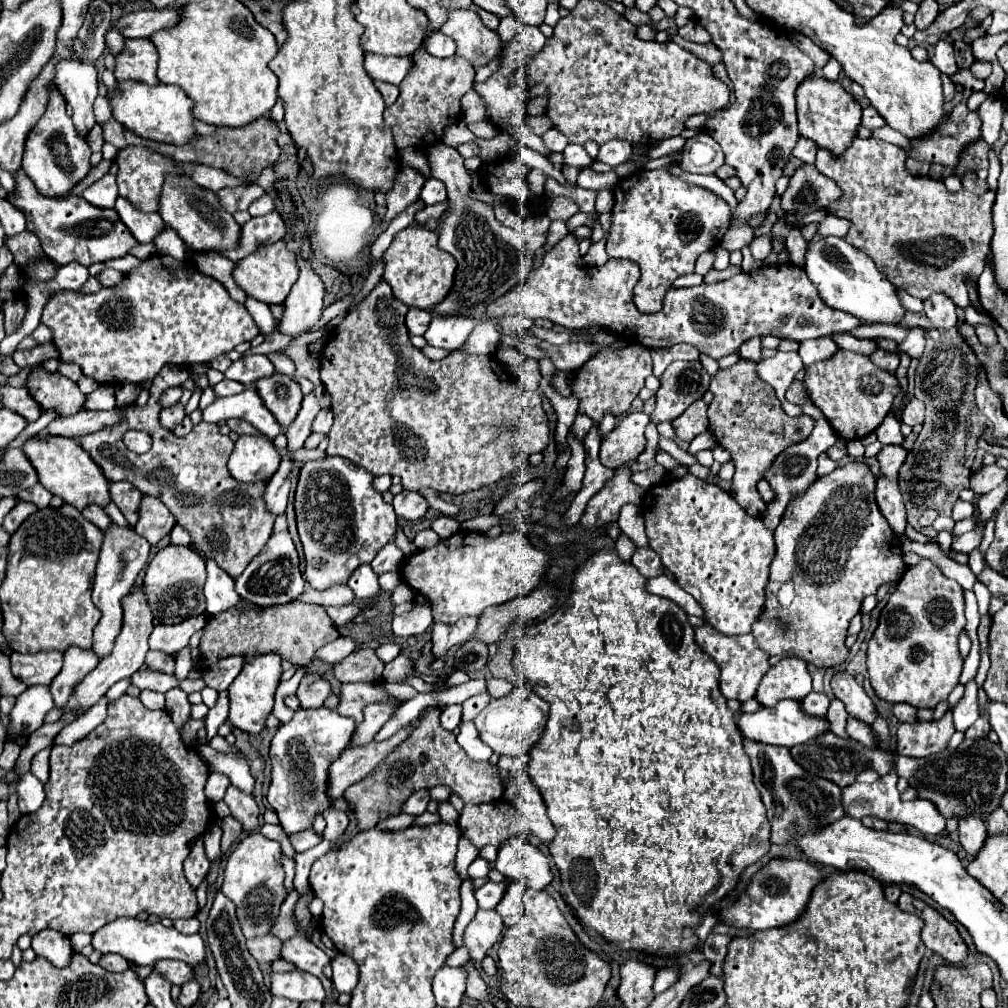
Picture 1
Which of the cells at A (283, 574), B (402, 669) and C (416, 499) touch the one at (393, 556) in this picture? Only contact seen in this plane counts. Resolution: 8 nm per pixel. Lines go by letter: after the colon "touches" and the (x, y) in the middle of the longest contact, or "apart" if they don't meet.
A: apart
B: apart
C: apart

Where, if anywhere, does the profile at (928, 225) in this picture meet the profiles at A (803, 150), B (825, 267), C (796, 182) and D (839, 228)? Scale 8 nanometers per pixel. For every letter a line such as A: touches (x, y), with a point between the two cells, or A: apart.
A: touches (815, 155)
B: touches (871, 260)
C: touches (833, 180)
D: touches (845, 218)

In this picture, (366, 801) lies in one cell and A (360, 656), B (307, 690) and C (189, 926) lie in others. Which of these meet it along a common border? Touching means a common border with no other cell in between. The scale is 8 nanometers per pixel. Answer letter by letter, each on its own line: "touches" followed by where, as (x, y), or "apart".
A: apart
B: apart
C: apart

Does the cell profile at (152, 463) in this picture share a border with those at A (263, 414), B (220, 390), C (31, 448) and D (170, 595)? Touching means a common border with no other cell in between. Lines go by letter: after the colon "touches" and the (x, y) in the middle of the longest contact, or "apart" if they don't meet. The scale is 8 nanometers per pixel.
A: touches (210, 422)
B: apart
C: touches (92, 459)
D: touches (198, 550)

